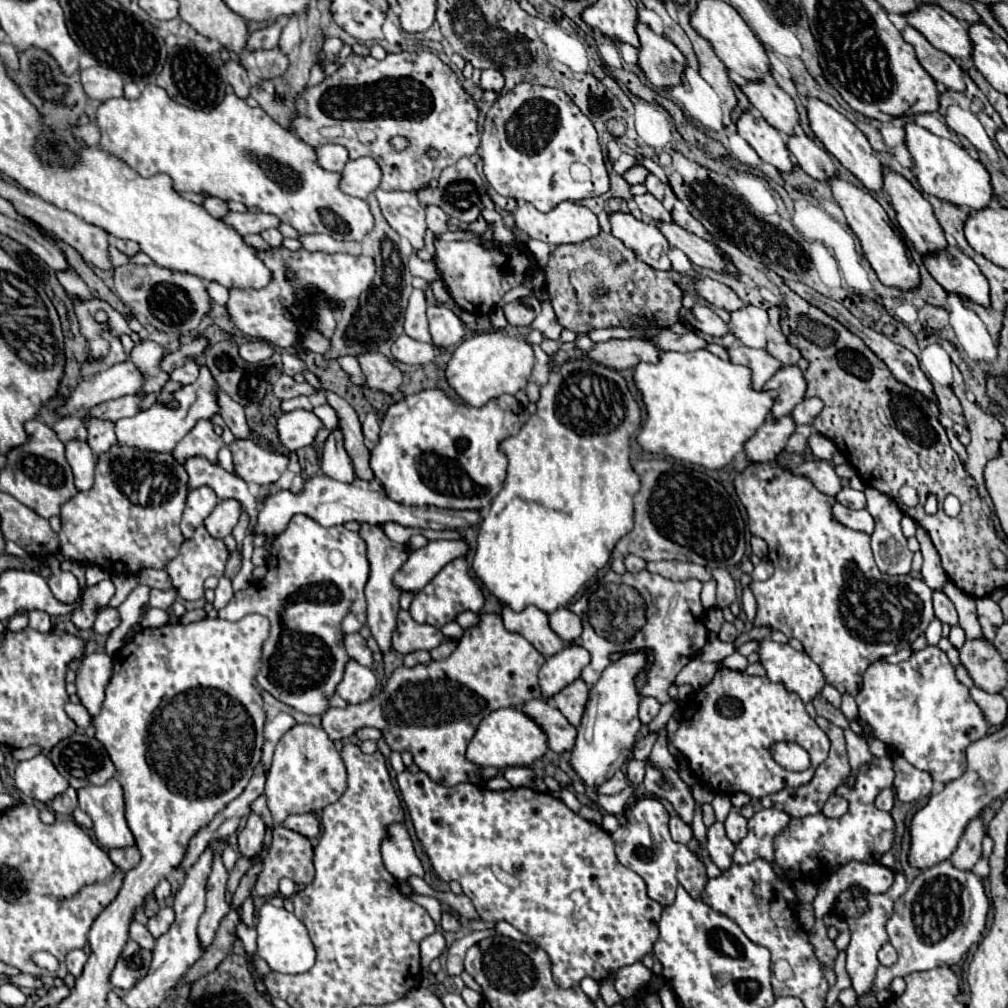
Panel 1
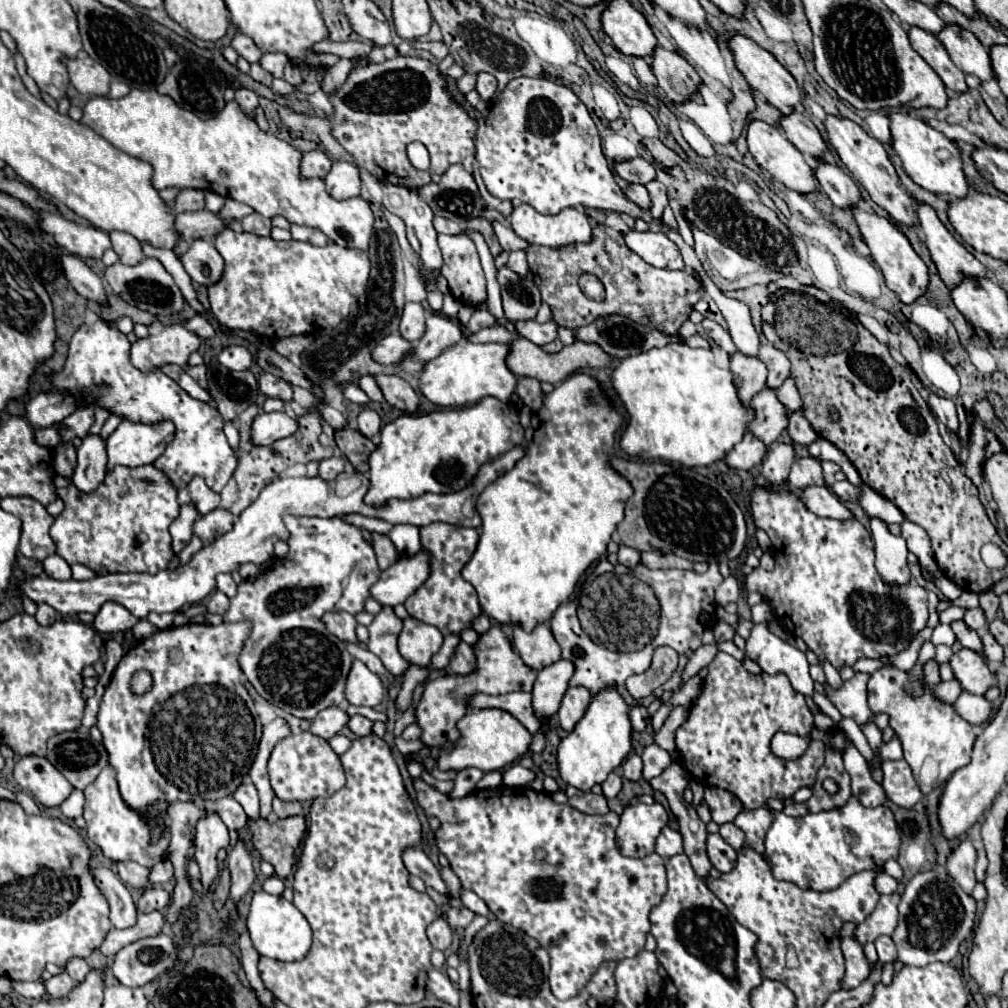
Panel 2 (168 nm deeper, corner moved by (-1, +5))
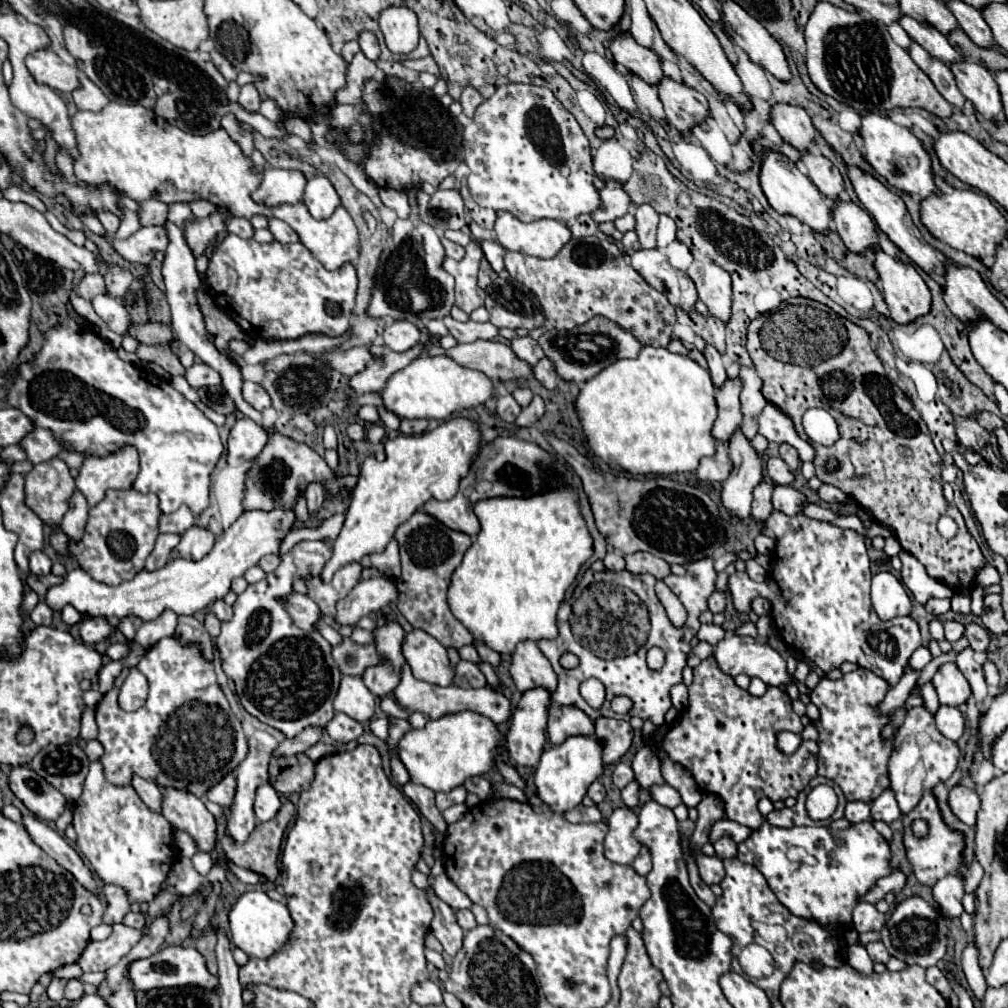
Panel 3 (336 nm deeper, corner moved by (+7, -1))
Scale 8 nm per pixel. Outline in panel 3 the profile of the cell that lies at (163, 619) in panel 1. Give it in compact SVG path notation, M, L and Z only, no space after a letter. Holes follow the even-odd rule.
M95 616L95 618L85 618L79 622L79 634L83 642L97 644L111 638L115 634L115 628L107 622L107 618Z

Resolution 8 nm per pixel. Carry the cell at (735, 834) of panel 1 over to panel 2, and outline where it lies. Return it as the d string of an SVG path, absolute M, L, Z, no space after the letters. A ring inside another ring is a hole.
M723 824L721 828L719 828L719 836L731 846L731 848L735 848L735 850L739 850L741 846L743 846L743 830L739 830L739 828L735 828L735 824Z

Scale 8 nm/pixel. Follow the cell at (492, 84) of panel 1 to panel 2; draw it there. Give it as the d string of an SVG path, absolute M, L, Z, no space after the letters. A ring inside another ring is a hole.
M481 72L481 74L477 74L477 94L479 94L479 98L481 100L485 100L485 102L489 102L493 96L495 96L495 90L497 90L497 80L495 80L495 76L491 76L491 74L487 74L487 72Z

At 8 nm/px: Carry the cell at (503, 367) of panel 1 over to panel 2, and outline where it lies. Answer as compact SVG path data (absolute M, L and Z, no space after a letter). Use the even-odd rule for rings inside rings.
M461 340L423 366L419 374L419 394L423 394L435 406L443 408L475 404L485 398L485 394L505 402L517 384L517 378L505 366L507 350L507 344L473 344Z

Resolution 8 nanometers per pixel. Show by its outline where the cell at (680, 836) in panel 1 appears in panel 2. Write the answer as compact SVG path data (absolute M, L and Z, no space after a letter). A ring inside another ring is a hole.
M665 826L655 840L655 854L667 860L675 856L675 852L683 852L683 838L679 836L679 832L671 832L671 828Z

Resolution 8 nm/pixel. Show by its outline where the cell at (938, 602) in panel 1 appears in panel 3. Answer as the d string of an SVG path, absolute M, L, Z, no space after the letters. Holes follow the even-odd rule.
M967 646L965 650L957 652L955 664L959 666L959 670L961 670L961 672L965 674L965 678L969 680L971 690L973 690L973 696L975 696L977 706L979 706L979 712L983 714L983 700L987 698L987 682L985 682L981 664L975 660L975 652Z

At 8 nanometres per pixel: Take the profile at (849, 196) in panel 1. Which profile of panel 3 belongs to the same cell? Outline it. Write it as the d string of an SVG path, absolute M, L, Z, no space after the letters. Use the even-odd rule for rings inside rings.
M879 246L873 248L873 256L875 256L873 268L879 274L879 286L881 286L885 302L887 302L887 308L891 312L891 318L899 324L909 324L917 316L927 314L931 308L931 292L929 292L925 280L921 278L921 274L917 272L917 268L909 262L901 262L901 260L885 254Z

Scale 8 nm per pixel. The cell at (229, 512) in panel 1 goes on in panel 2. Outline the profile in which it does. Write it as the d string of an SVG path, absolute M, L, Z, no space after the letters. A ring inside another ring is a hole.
M217 508L213 512L209 512L207 516L199 516L195 526L193 526L193 534L197 534L203 542L211 542L219 536L223 536L225 532L229 532L233 528L233 516L231 512Z

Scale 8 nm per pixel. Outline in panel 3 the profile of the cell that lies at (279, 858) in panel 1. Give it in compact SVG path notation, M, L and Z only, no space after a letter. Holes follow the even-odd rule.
M285 802L283 808L279 810L279 814L277 814L273 820L269 820L269 822L261 822L261 824L255 826L255 830L249 834L247 842L243 842L243 844L235 842L229 834L225 834L223 840L221 840L221 846L223 846L223 850L225 850L227 860L233 862L233 864L239 866L239 868L249 868L249 870L257 872L259 876L267 878L269 882L275 882L275 878L279 876L279 866L277 866L277 862L279 862L281 842L283 842L287 824L291 822L293 814L295 814L295 806L293 806L291 802Z

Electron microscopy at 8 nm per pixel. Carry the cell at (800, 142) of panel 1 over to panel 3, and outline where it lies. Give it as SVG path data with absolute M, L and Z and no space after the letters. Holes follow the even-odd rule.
M837 198L831 206L833 226L851 252L867 252L877 244L871 216L855 202Z

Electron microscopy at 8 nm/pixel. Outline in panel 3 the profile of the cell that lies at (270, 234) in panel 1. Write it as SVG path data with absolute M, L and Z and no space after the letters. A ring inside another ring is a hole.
M233 218L229 224L227 224L227 230L231 234L237 234L239 238L253 238L253 226L249 220L245 218Z

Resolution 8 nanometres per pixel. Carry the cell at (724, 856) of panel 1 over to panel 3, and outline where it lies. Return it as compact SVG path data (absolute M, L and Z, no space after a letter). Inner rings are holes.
M703 852L697 854L697 868L705 884L719 884L725 878L723 860L717 856L707 856Z

